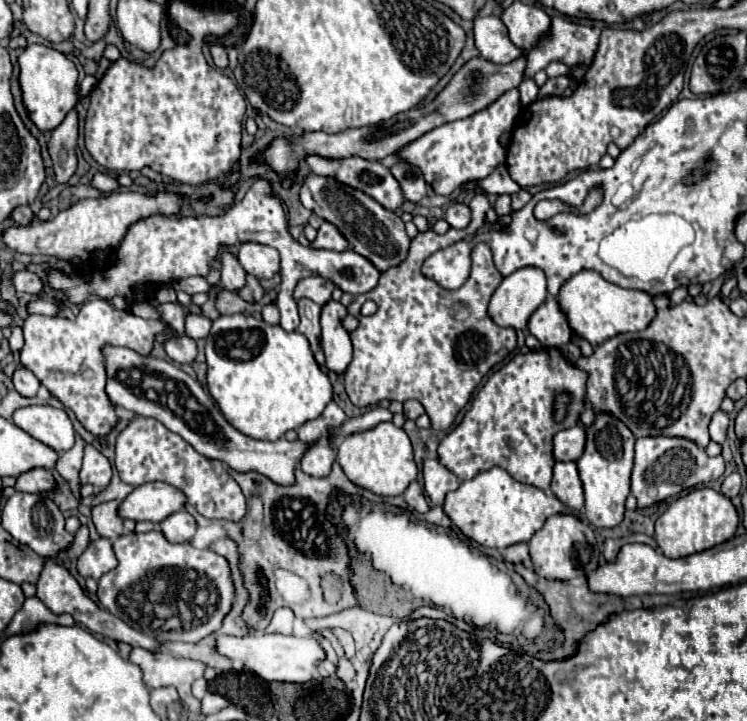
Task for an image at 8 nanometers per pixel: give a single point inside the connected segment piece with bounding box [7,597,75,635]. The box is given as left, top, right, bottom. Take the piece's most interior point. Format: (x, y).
(33, 611)

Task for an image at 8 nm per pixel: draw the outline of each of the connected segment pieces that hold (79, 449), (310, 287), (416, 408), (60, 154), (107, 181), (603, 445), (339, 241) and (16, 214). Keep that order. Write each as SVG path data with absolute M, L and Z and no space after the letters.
M76 433L76 441L74 447L68 452L59 453L59 459L56 463L56 470L60 476L69 483L72 495L77 500L81 499L79 472L82 466L85 443L80 435Z
M311 275L299 281L299 291L295 289L295 299L307 297L319 305L324 305L331 299L335 287L329 279L321 277L321 275Z
M405 401L403 403L403 417L405 419L413 419L415 421L421 413L423 413L423 407L421 407L419 401Z
M69 111L61 125L49 131L49 155L55 167L57 183L67 183L77 169L77 137L79 137L79 119L77 111Z
M95 173L91 185L93 185L95 189L99 189L101 193L111 193L111 191L115 191L115 189L119 187L119 183L115 181L115 177L111 177L111 175L107 175L107 173Z
M595 413L593 427L587 429L585 451L577 461L577 469L585 489L585 513L595 529L617 527L625 517L625 501L631 493L633 445L635 435L613 415Z
M323 223L317 231L317 239L311 243L315 249L331 249L331 251L347 251L349 241L333 227L333 223Z
M27 205L15 207L15 209L11 211L11 219L13 219L13 223L17 223L17 225L25 225L25 223L29 223L29 221L33 219L33 211L31 211Z

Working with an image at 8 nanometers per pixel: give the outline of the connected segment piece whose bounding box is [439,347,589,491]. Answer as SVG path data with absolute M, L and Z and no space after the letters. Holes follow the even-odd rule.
M543 347L529 353L515 355L507 365L503 365L499 371L495 371L487 383L481 387L477 397L473 399L473 407L465 413L463 421L439 443L439 461L449 471L453 471L459 479L467 481L475 477L479 471L491 469L491 467L503 467L509 471L513 479L519 483L533 485L541 491L549 491L551 487L551 473L553 473L553 437L561 429L575 427L579 423L579 415L585 411L585 383L587 383L585 371L569 363L565 353L559 347ZM559 391L569 391L573 395L571 411L565 419L565 423L555 423L551 417L553 411L553 395Z

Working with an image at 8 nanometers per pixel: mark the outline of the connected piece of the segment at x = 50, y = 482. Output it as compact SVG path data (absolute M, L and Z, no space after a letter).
M31 469L17 479L15 489L25 493L47 493L57 489L57 481L47 469Z

